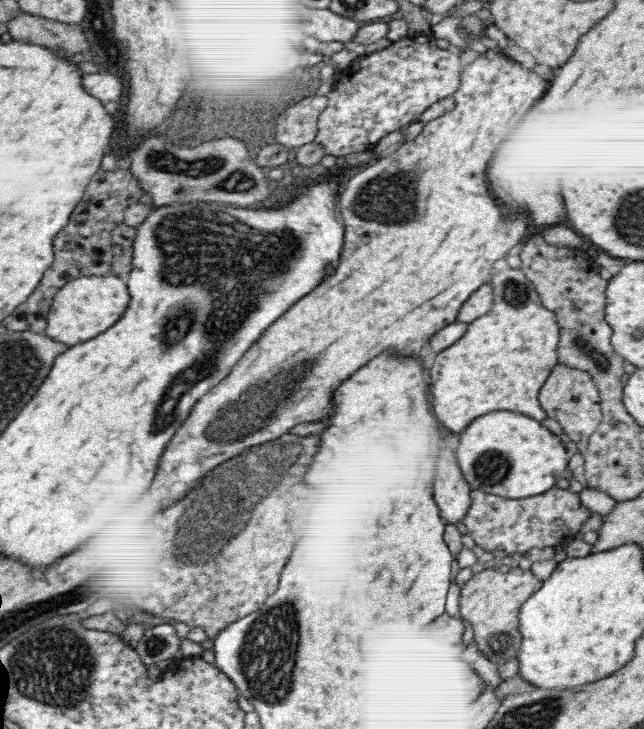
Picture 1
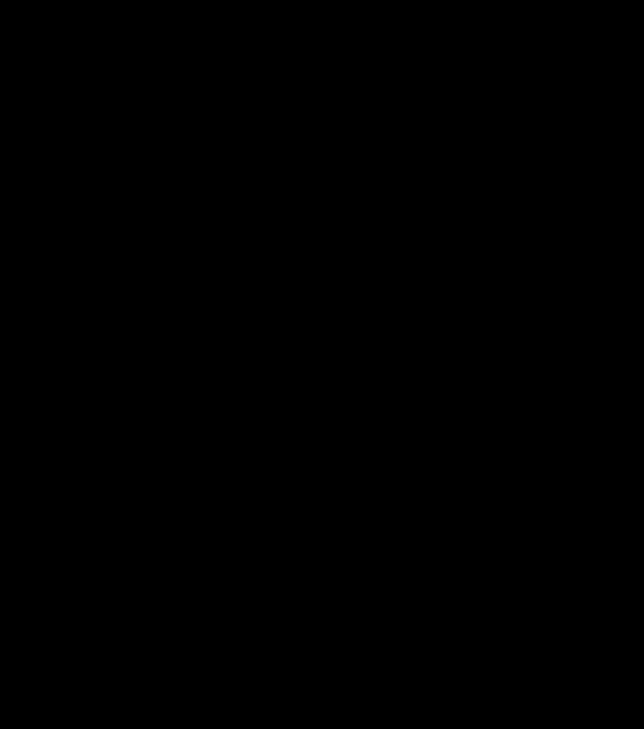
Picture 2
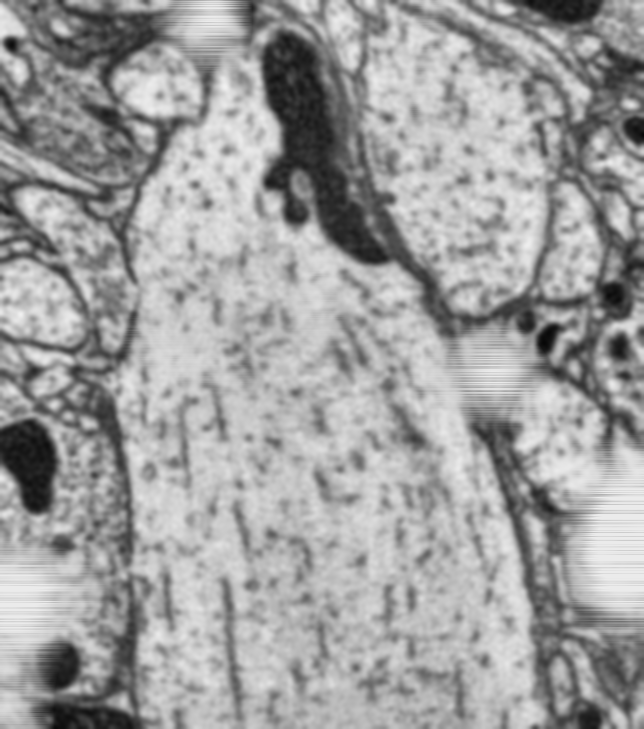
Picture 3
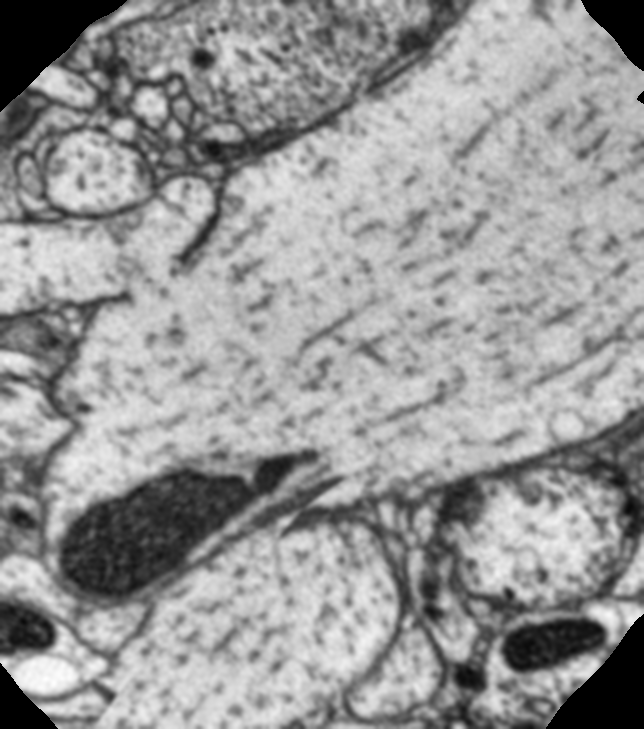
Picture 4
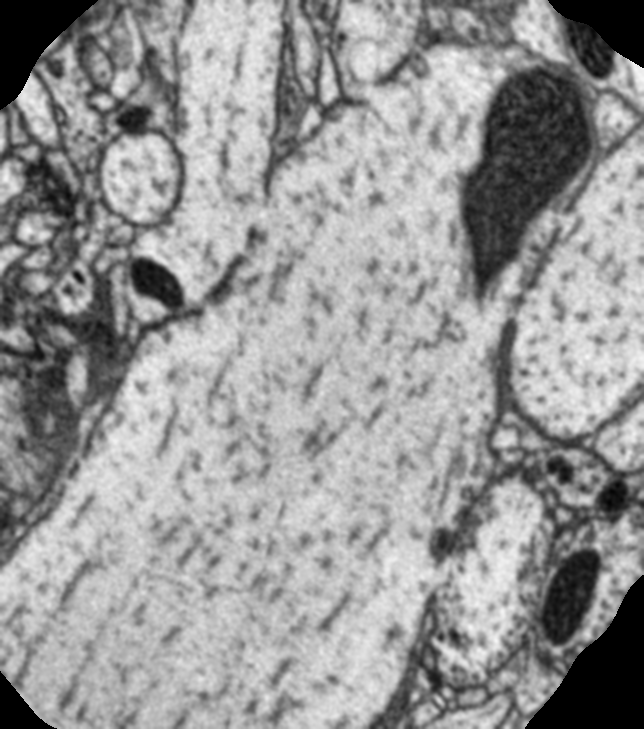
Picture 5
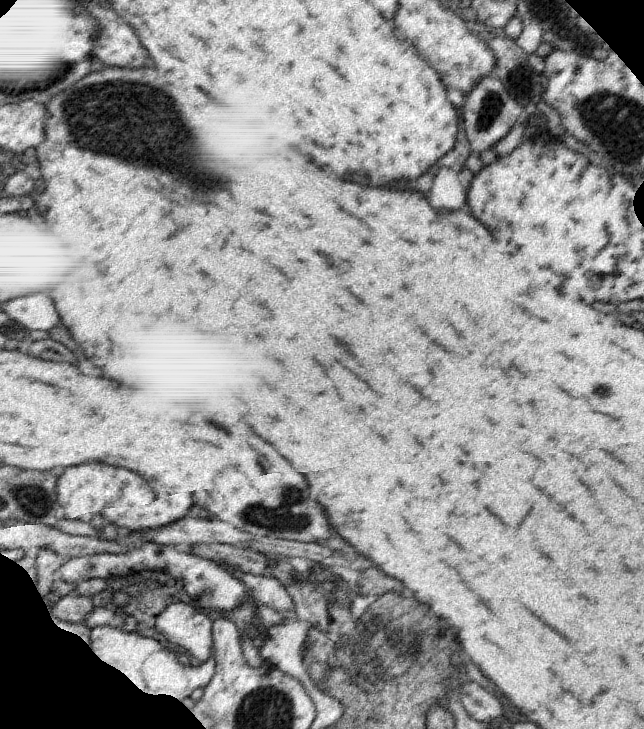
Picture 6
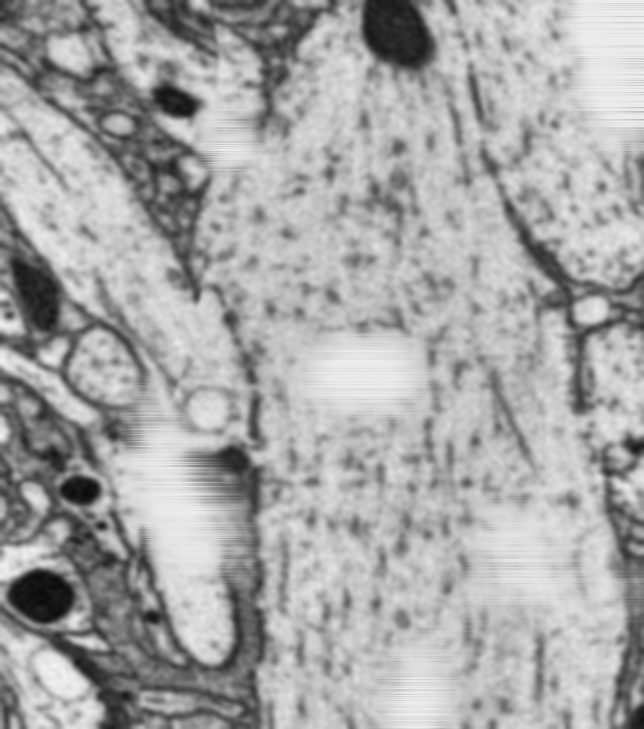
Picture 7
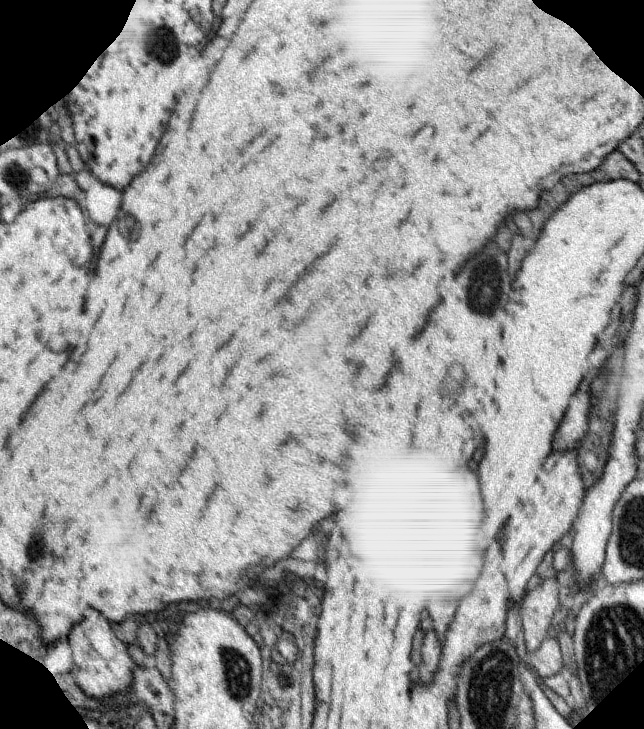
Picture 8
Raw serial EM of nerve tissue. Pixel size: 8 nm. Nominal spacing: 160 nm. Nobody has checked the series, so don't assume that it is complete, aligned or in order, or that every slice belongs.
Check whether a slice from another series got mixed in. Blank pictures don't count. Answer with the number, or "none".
1

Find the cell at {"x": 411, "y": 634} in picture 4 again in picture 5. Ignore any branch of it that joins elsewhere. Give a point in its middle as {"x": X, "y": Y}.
{"x": 629, "y": 441}

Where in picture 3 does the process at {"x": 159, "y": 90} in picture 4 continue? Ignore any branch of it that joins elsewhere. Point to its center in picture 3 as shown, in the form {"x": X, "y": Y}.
{"x": 43, "y": 382}

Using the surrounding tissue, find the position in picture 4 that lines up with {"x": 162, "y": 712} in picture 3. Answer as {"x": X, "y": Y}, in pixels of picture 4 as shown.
{"x": 464, "y": 11}

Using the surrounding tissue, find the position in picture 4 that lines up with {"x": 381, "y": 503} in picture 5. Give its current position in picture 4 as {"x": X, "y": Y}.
{"x": 448, "y": 409}

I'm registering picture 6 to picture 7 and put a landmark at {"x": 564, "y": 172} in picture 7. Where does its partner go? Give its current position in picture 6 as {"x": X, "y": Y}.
{"x": 350, "y": 73}

